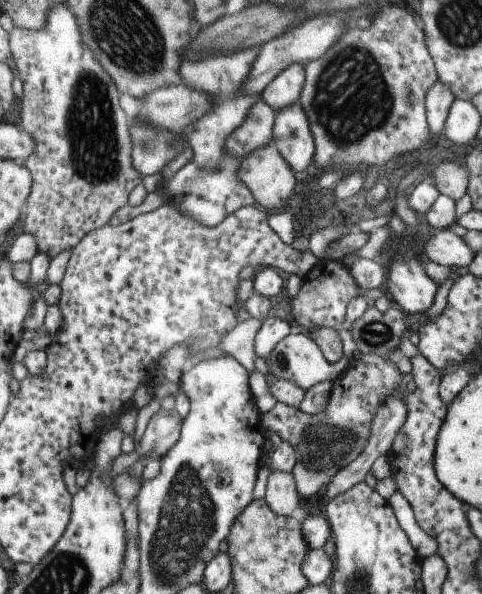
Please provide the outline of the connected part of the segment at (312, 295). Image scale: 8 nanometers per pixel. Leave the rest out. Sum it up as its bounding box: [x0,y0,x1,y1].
[285,260,360,332]

